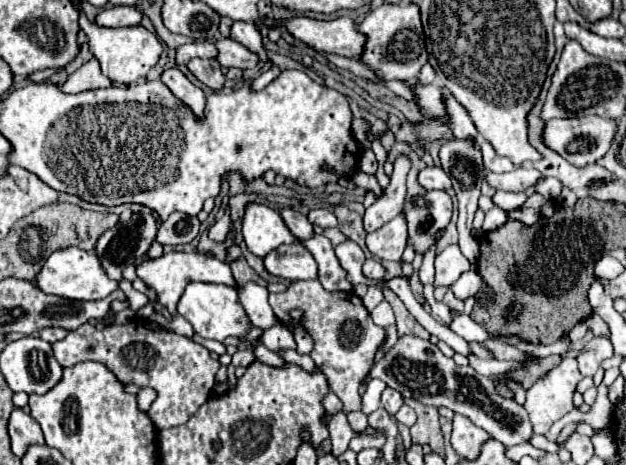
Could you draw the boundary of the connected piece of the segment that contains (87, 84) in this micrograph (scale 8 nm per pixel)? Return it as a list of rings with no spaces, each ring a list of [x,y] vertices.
[[[91,59],[89,63],[81,65],[75,73],[71,73],[67,77],[67,81],[61,87],[63,93],[81,93],[81,91],[89,91],[89,89],[101,89],[101,87],[111,87],[111,79],[105,77],[99,69],[97,59]]]

